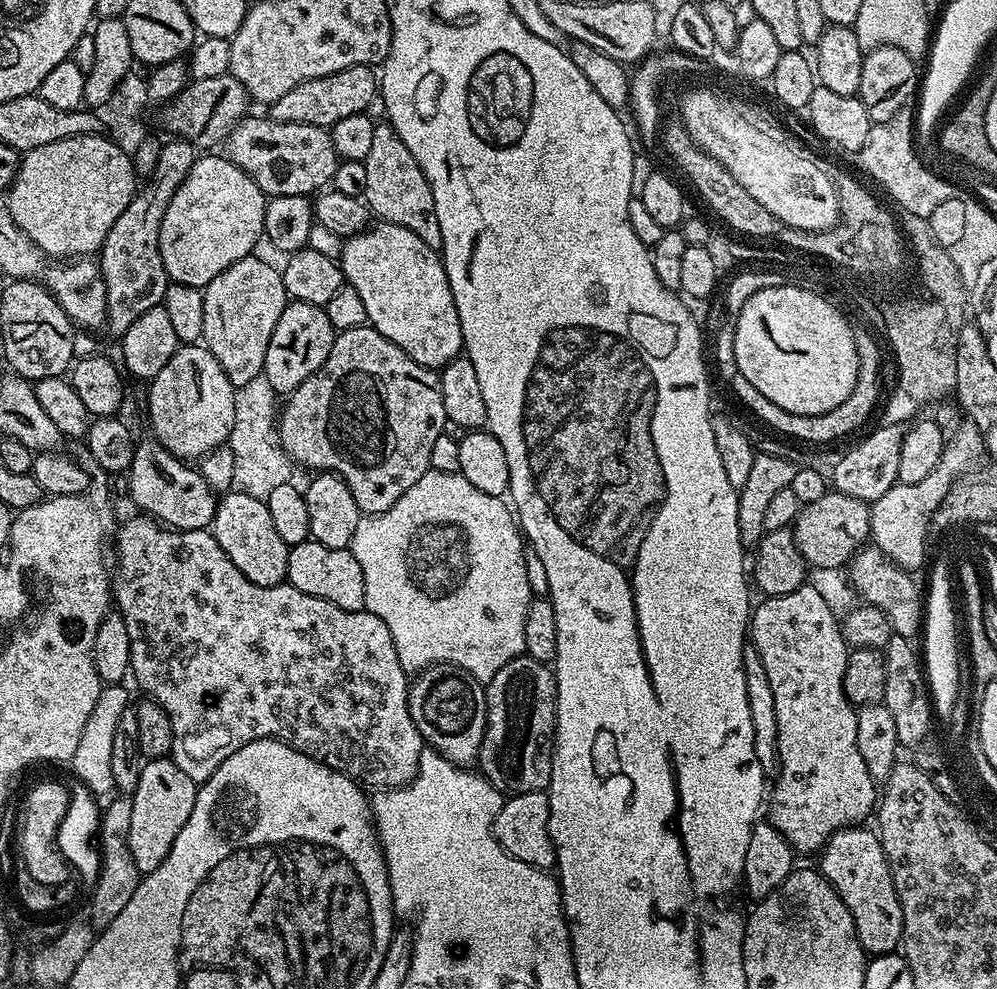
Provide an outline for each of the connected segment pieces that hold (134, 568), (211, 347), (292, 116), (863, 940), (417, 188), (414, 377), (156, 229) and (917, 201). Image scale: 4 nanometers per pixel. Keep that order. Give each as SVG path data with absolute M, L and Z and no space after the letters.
M136 514L133 520L128 520L119 525L114 533L114 545L116 544L116 568L114 564L114 579L111 581L110 588L114 593L114 604L118 609L120 617L126 622L126 634L130 634L130 672L140 683L140 688L151 699L162 706L162 710L166 710L166 714L170 718L170 726L172 727L172 750L170 758L178 766L178 770L186 773L186 778L197 782L208 780L214 774L214 770L218 770L218 766L222 766L222 762L226 762L226 758L230 758L230 754L234 754L234 750L238 750L243 744L249 744L251 740L280 740L284 744L289 744L294 750L298 750L302 754L306 754L310 758L314 758L318 763L330 766L336 772L346 774L357 784L368 790L387 790L390 788L401 788L406 786L411 780L416 779L418 774L418 766L420 765L420 756L426 750L426 745L422 737L418 734L418 730L414 726L414 722L410 718L410 710L408 709L408 690L410 687L409 673L404 671L402 662L398 662L398 650L394 646L394 638L390 638L390 630L386 630L386 622L382 622L382 618L378 618L367 610L363 612L351 612L350 610L342 610L338 606L334 606L330 602L326 602L322 598L314 598L310 594L302 594L302 590L298 590L292 584L287 582L283 584L275 584L274 586L258 586L254 582L250 582L250 578L246 578L246 574L242 574L242 570L238 570L238 566L234 566L234 562L230 562L230 558L226 554L226 550L222 550L222 546L218 546L218 542L212 536L211 531L195 528L194 530L177 530L169 528L160 523L159 520L153 520L147 514Z
M253 254L234 262L202 290L202 344L210 354L214 354L214 358L218 358L218 366L222 366L235 389L263 372L270 334L274 334L274 326L278 326L282 310L290 302L282 282L281 269L259 260L258 256Z
M369 65L350 66L322 78L314 78L294 86L287 94L282 94L270 106L271 119L278 122L298 122L313 124L319 128L331 129L334 122L347 118L349 114L366 112L370 100L378 94L378 76Z
M853 826L835 832L819 853L818 871L840 895L856 927L856 937L865 953L887 956L901 947L904 938L902 906L890 878L890 866L880 845L879 835L868 826Z
M387 122L377 123L370 154L362 161L364 168L364 192L362 199L368 206L369 213L377 221L394 226L406 226L413 234L418 234L426 246L443 249L442 226L438 226L438 210L434 210L434 194L426 174L414 162L414 154L398 138L398 134Z
M371 326L339 333L334 346L330 346L330 354L326 358L326 362L322 362L319 370L310 374L310 378L306 378L306 382L302 382L302 386L287 393L285 400L288 401L285 404L283 401L278 412L278 444L283 449L284 455L293 465L305 464L308 468L316 468L312 470L327 470L342 477L346 486L350 486L350 494L354 494L354 502L358 502L360 511L364 514L390 510L390 506L394 506L394 502L398 502L398 498L402 498L402 494L406 494L406 490L410 490L410 486L414 486L414 482L418 482L418 478L425 476L430 471L430 449L434 446L436 439L443 436L445 418L439 375L433 369L423 368L418 362L414 362L414 358L410 358L410 354L406 354L398 345L390 342L390 338L386 338L378 329Z
M181 138L169 140L170 142L167 141L163 145L161 153L158 154L157 168L145 183L149 184L145 188L143 185L132 197L130 206L126 206L126 210L122 210L122 214L118 214L118 222L114 222L114 226L110 226L110 234L106 234L104 244L98 253L100 272L104 275L106 282L106 306L108 307L106 328L107 331L112 331L116 338L123 338L126 330L130 330L130 326L134 326L134 322L138 322L138 318L142 318L142 314L146 314L146 310L163 305L164 295L170 283L166 270L162 266L160 227L162 218L166 214L166 206L170 206L170 198L174 198L178 186L182 186L186 174L190 174L194 162L198 158L198 148L189 140Z
M911 107L898 110L890 122L874 124L866 142L860 148L858 159L864 172L876 184L881 184L888 191L888 196L900 207L900 210L919 216L934 214L941 202L957 195L958 189L948 180L935 176L922 161L916 157L916 148L912 145L914 136L914 112Z

